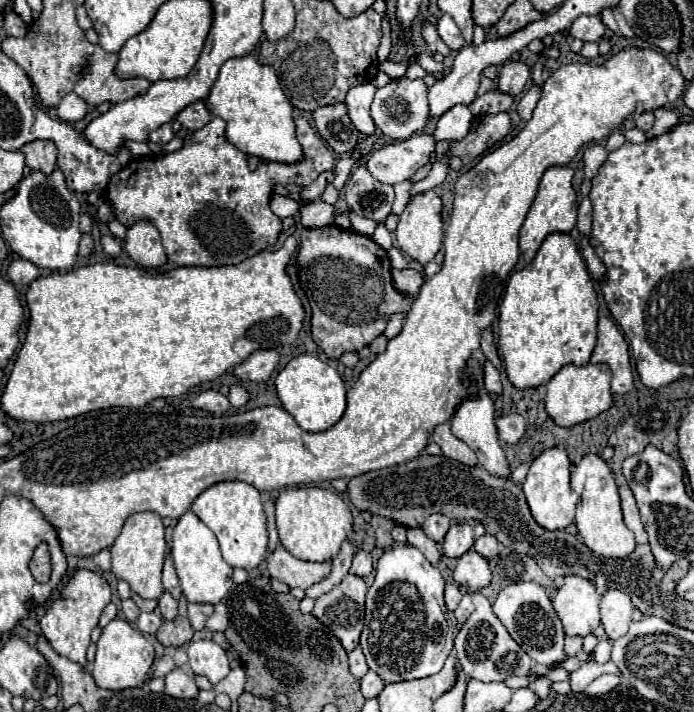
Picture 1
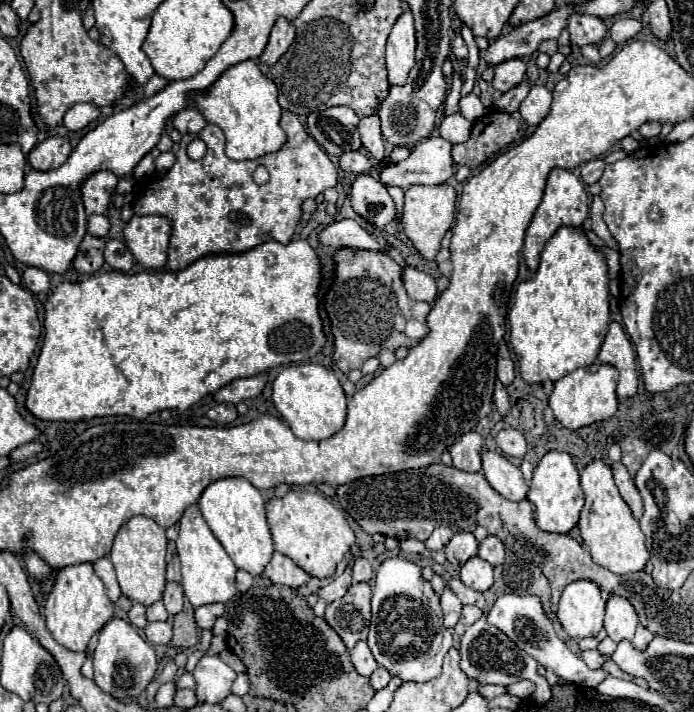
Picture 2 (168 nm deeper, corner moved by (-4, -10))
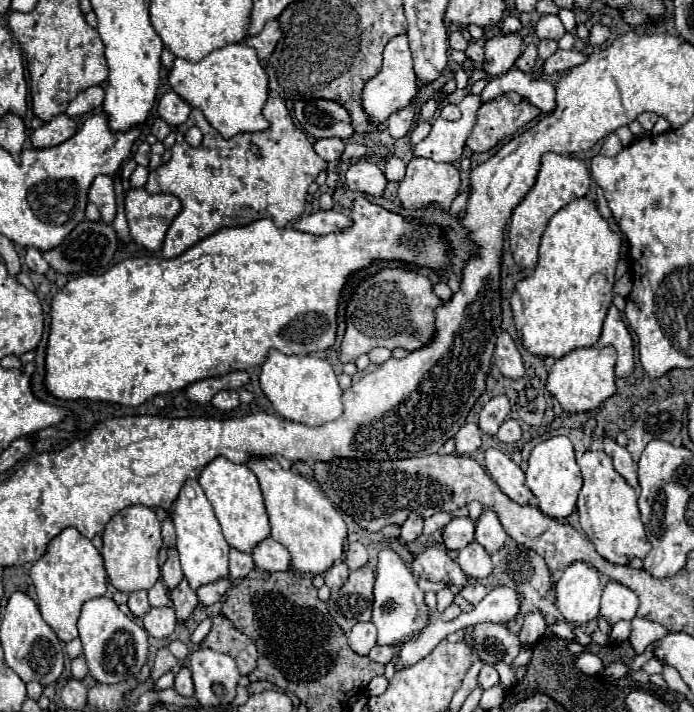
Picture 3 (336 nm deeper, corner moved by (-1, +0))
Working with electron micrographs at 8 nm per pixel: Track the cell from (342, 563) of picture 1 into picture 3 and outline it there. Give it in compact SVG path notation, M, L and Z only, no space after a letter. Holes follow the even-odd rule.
M337 560L337 562L325 572L325 586L327 586L329 590L341 588L341 586L345 584L345 580L347 580L347 574L349 574L347 564L345 564L343 560Z

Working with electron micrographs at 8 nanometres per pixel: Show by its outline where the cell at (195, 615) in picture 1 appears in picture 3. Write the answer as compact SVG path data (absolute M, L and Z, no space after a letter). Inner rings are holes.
M217 580L213 584L207 584L207 586L201 586L197 590L197 598L199 598L199 604L201 606L213 606L215 602L219 602L225 592L229 588L229 580Z

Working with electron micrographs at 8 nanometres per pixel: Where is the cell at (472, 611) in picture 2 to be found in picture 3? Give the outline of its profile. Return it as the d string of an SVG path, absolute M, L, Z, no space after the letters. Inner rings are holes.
M469 584L469 586L465 586L465 588L461 588L459 590L459 594L469 602L469 604L479 604L483 598L485 598L485 594L487 594L487 588L485 586L481 586L481 584Z

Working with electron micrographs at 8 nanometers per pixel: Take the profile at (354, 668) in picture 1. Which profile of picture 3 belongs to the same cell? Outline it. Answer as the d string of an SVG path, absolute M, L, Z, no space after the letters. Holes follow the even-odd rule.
M363 622L363 624L355 624L349 632L347 632L347 640L349 646L355 654L367 656L369 650L377 644L377 628L373 628L371 622Z

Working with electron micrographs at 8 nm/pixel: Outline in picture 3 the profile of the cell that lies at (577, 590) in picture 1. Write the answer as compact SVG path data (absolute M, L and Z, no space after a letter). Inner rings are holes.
M573 562L557 580L557 610L573 626L585 626L599 616L601 582L599 572L585 564Z

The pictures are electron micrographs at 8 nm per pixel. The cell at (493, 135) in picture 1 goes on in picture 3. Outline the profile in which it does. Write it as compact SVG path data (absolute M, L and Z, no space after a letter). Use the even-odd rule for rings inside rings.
M497 96L489 102L483 102L477 112L477 122L467 138L465 146L471 152L487 152L495 144L513 136L519 128L529 124L541 114L539 108L531 106L527 100L521 104L511 104L507 96Z

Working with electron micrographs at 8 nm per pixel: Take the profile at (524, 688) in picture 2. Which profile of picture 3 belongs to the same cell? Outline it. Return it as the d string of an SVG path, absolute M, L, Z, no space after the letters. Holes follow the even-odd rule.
M485 664L485 666L481 668L481 672L479 672L479 686L491 688L491 686L497 686L497 684L499 684L499 674L497 674L497 670L495 670L493 666Z

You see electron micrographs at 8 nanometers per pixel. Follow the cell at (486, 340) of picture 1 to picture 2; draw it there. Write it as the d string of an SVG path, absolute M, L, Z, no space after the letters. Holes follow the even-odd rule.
M504 342L500 344L500 350L498 350L498 380L504 386L512 384L512 380L514 380L514 360Z

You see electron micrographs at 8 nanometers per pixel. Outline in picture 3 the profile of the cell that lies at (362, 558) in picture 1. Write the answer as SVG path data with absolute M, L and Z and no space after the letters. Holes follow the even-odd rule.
M351 542L351 544L347 546L345 562L347 562L347 566L349 566L351 570L357 570L357 568L365 566L365 564L367 564L367 550L365 550L365 546L359 544L359 542Z

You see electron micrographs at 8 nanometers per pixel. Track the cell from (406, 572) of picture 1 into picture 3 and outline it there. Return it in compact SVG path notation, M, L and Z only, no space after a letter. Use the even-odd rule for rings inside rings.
M391 548L381 550L379 556L377 556L377 580L375 580L373 596L375 596L375 600L373 600L373 618L371 620L373 620L375 628L377 628L377 644L391 646L391 648L397 642L405 644L405 642L417 638L423 632L423 628L429 626L429 606L425 604L425 592L417 586L417 580L415 580L413 572L411 572L411 566Z

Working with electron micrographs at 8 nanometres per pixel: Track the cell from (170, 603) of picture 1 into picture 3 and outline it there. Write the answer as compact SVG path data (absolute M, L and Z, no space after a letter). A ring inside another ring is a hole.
M167 550L167 562L161 568L161 582L173 590L183 580L183 572L179 566L179 554L175 550Z

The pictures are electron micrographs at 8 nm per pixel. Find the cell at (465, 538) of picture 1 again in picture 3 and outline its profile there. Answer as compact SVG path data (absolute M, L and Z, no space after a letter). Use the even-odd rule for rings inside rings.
M453 518L443 530L443 544L447 550L461 550L473 542L475 524L469 518Z

